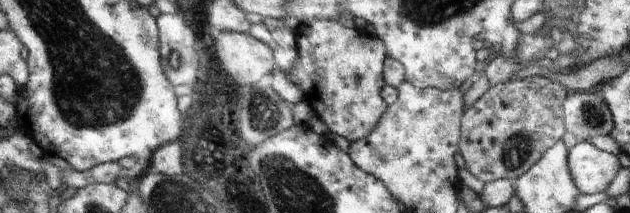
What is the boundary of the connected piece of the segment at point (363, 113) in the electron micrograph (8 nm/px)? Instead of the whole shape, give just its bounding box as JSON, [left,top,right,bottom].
[286,19,389,143]

